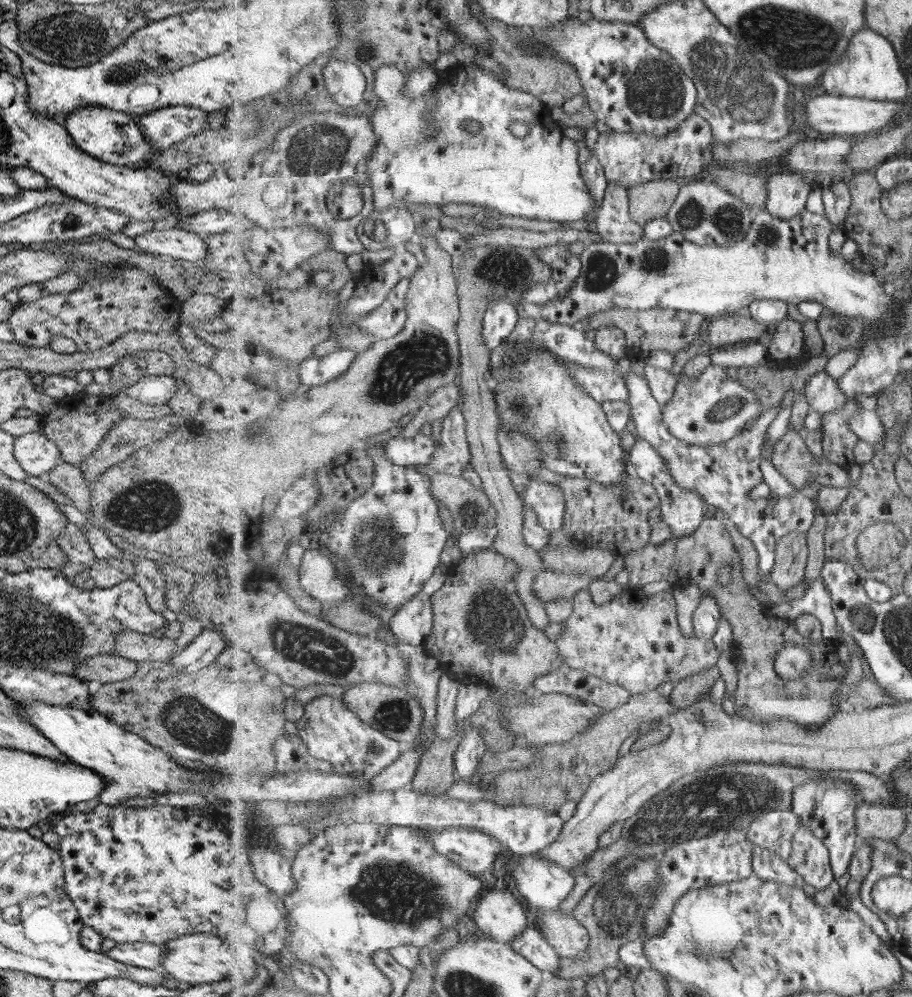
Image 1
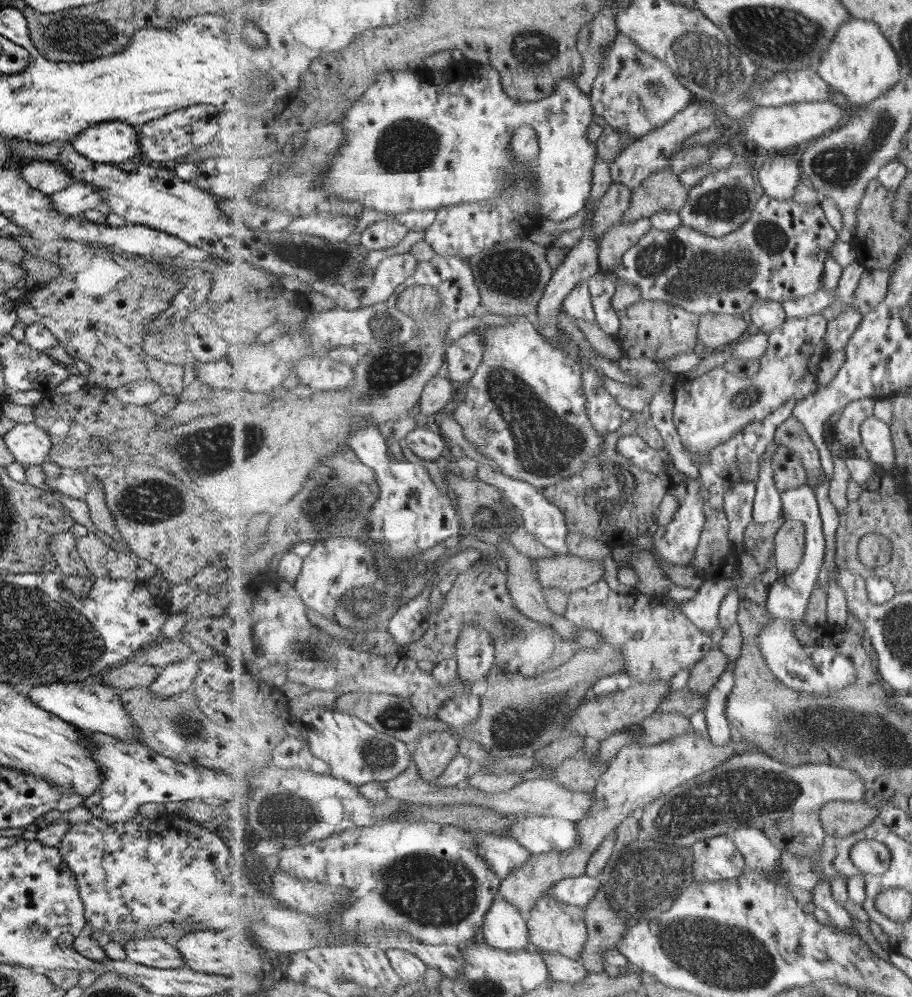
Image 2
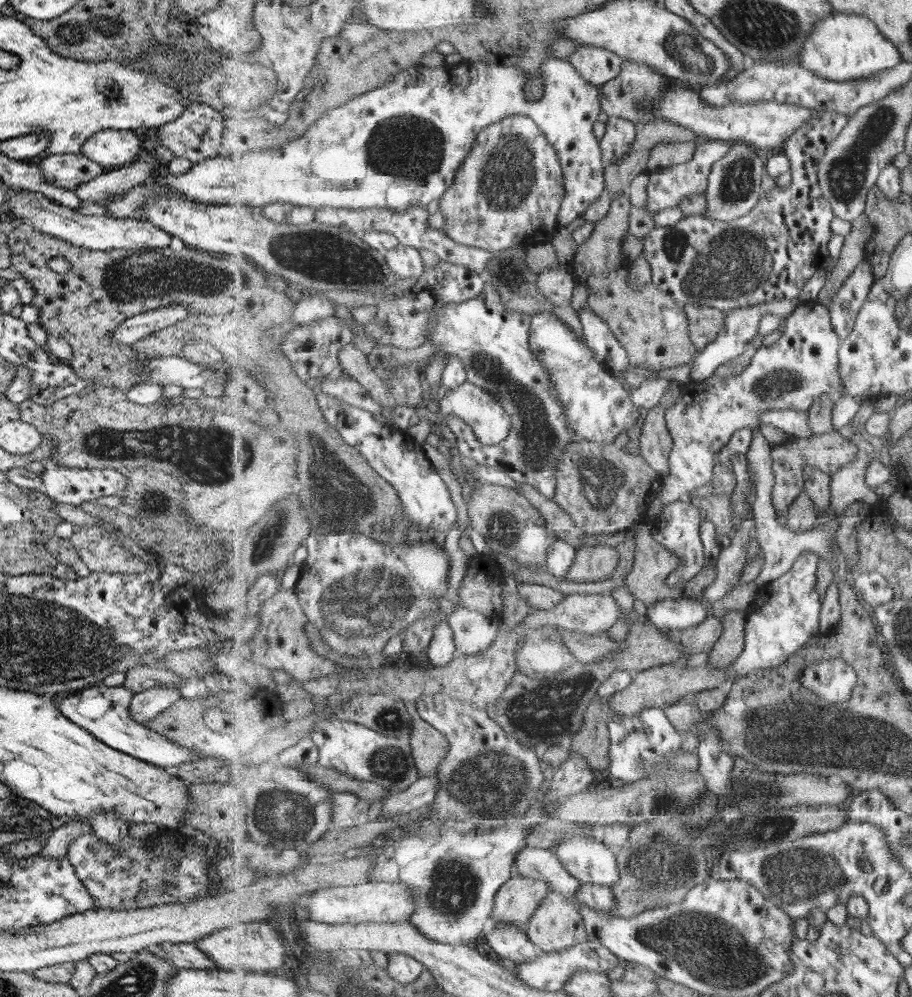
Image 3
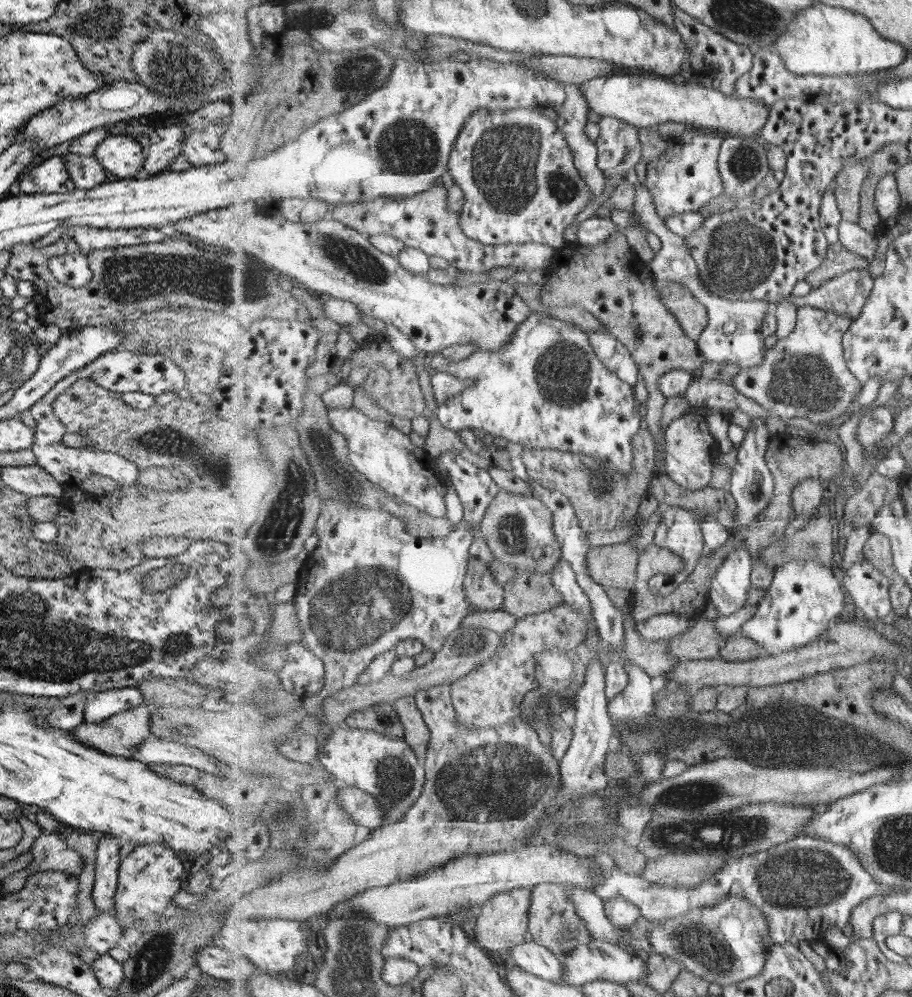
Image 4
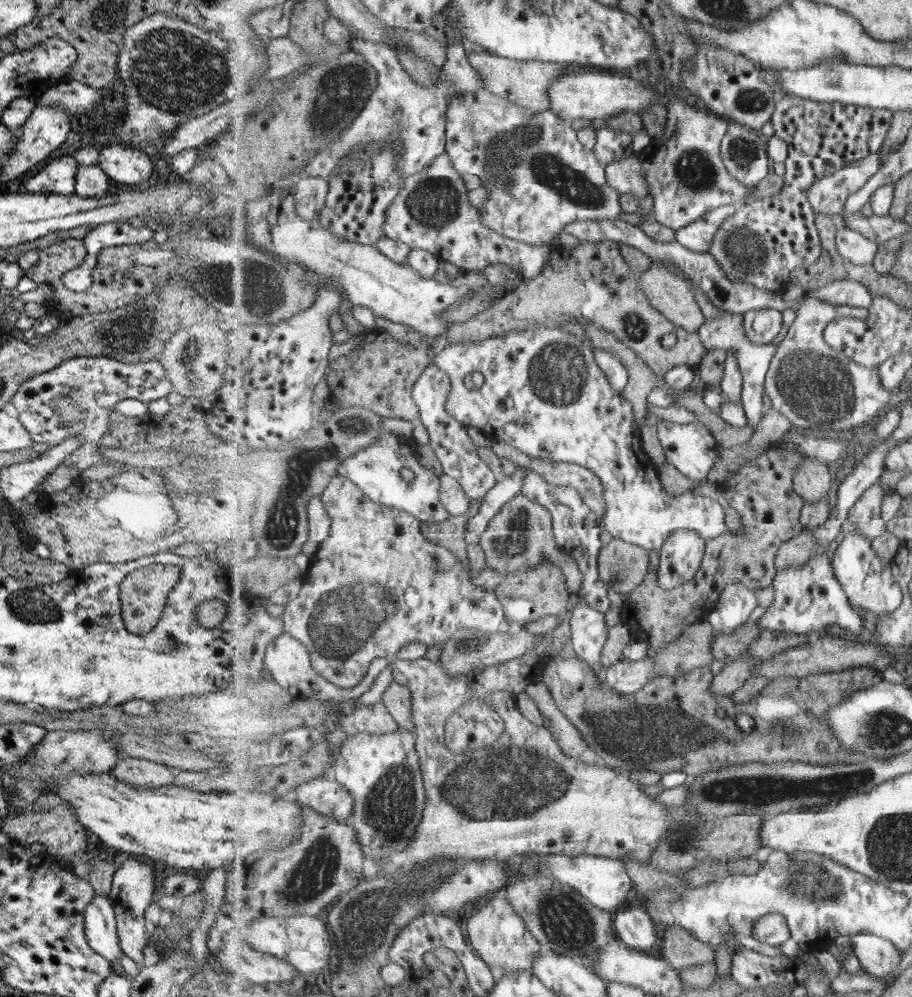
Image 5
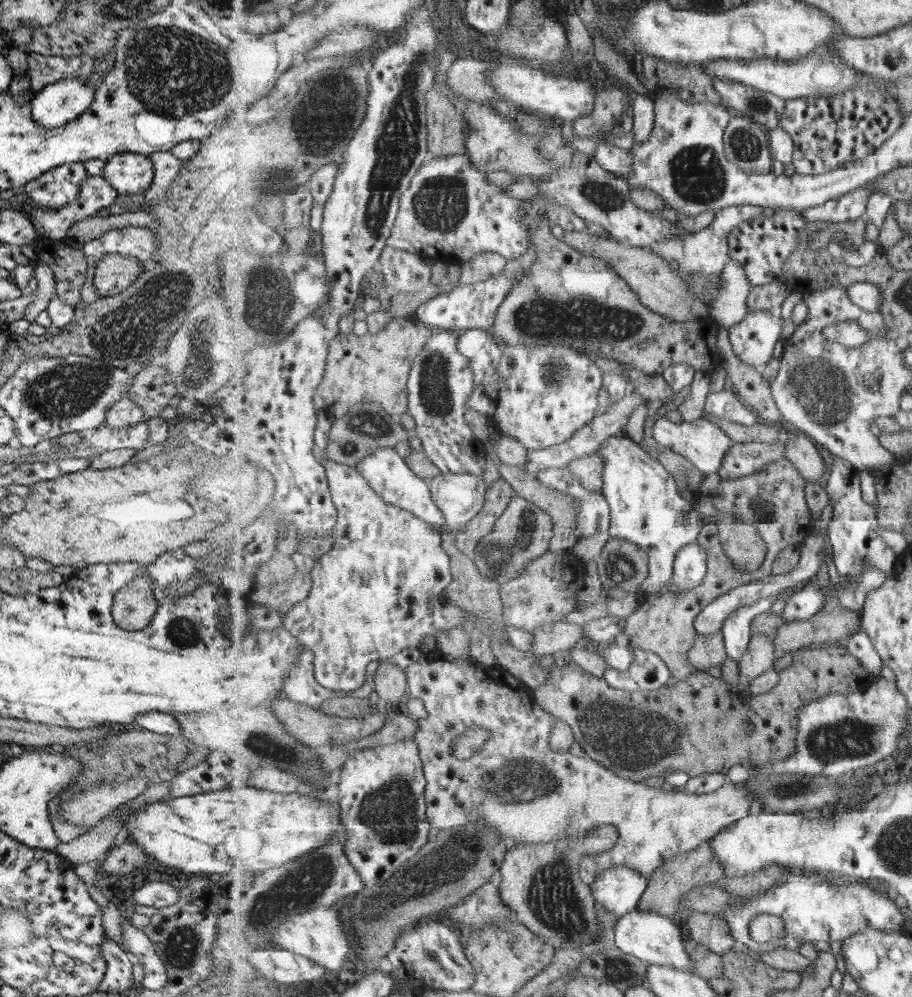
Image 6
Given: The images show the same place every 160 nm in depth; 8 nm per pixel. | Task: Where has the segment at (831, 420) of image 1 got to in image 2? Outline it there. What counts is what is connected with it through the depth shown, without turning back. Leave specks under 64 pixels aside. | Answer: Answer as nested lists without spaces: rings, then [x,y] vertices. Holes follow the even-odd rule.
[[[875,399],[855,400],[840,411],[841,419],[835,423],[831,432],[845,448],[856,450],[863,445],[863,425],[873,417],[873,412]]]

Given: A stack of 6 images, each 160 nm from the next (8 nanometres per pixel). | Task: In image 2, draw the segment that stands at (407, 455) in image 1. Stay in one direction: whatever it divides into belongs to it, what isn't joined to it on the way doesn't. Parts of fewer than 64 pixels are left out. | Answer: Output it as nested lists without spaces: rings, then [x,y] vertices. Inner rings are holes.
[[[421,423],[407,435],[411,452],[422,460],[436,460],[441,457],[447,440],[429,423]]]

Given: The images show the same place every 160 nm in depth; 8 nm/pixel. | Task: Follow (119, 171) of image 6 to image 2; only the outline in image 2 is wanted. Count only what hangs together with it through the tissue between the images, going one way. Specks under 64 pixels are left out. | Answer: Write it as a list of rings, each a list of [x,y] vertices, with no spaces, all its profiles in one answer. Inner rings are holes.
[[[118,120],[94,124],[70,144],[81,156],[103,164],[122,163],[140,152],[137,129]]]

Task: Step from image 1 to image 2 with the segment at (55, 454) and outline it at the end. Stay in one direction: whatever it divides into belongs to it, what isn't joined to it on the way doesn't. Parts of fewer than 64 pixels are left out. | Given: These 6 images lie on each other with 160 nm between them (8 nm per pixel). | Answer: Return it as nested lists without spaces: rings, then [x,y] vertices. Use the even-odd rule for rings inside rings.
[[[34,423],[18,424],[1,436],[5,448],[19,464],[33,466],[48,461],[51,442],[44,430]]]

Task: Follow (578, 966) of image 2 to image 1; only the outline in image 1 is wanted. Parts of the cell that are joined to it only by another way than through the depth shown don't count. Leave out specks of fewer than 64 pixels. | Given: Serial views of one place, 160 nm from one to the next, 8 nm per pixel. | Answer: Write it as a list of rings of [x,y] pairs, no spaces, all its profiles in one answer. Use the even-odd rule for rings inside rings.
[[[532,926],[523,931],[519,937],[515,937],[511,941],[511,946],[547,975],[555,973],[561,968],[561,958],[553,945]]]

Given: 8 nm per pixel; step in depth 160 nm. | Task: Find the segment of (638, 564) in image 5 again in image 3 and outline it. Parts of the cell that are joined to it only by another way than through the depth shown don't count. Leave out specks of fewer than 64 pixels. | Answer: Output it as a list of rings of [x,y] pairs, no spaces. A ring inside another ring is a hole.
[[[611,546],[583,547],[576,553],[575,561],[566,580],[581,587],[585,582],[601,582],[610,578],[619,566],[619,552]]]

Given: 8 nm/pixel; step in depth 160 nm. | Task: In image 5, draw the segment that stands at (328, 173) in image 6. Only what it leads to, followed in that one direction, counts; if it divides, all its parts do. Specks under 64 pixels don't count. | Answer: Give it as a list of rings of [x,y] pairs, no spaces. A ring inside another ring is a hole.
[[[304,175],[296,180],[296,191],[294,193],[295,212],[297,216],[311,222],[319,218],[321,210],[325,208],[325,200],[329,194],[327,179],[315,178],[311,175]]]

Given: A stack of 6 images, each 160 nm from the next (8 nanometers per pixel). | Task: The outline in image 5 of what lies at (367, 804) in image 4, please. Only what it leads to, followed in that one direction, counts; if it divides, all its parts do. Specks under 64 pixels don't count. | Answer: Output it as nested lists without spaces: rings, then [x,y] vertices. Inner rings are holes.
[[[332,776],[303,782],[293,792],[300,804],[304,802],[317,812],[342,823],[347,823],[354,811],[354,796]]]

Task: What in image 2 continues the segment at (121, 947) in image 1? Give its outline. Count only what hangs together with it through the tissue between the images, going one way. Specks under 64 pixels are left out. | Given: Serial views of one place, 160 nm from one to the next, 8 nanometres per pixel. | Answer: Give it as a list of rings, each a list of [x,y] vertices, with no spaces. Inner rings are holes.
[[[147,937],[131,940],[123,946],[125,960],[157,969],[179,969],[183,967],[181,956],[173,948],[173,942]]]

